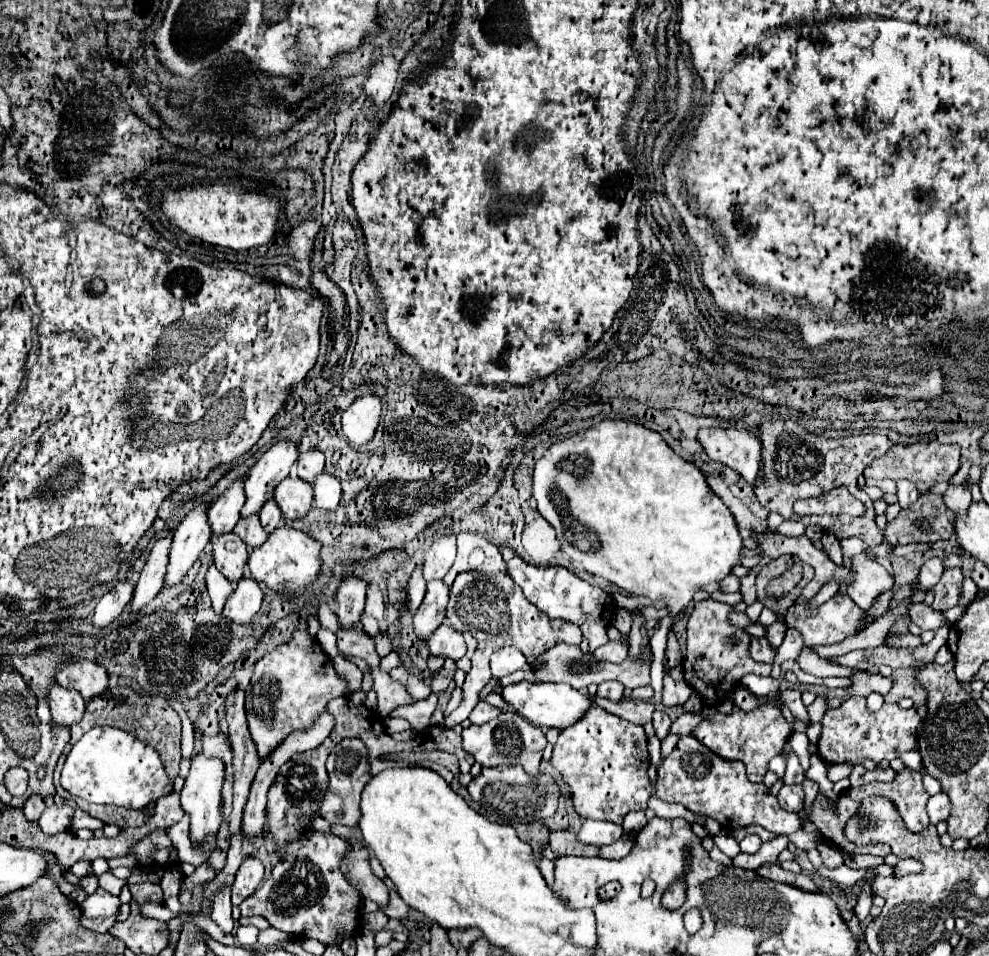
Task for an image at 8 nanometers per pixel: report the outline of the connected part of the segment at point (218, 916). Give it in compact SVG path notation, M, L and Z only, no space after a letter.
M224 888L216 894L212 920L222 928L224 934L234 932L234 918L232 918L232 904L230 904L230 888Z

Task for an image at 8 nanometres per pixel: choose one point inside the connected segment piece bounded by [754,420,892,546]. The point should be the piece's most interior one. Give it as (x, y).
(797, 464)

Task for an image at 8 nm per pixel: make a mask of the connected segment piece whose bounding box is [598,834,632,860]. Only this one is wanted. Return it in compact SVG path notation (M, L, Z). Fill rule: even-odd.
M624 834L620 840L616 840L614 844L608 844L608 846L602 846L598 856L602 856L605 859L620 859L622 856L626 856L630 852L630 844L632 844L632 836L630 834Z

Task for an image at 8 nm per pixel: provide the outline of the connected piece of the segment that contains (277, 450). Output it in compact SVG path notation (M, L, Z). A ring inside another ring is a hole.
M280 442L270 446L264 456L250 468L246 482L244 482L244 492L246 492L246 502L242 506L240 516L246 518L250 514L258 514L262 506L274 496L276 486L288 476L290 466L298 458L298 448L290 442Z

